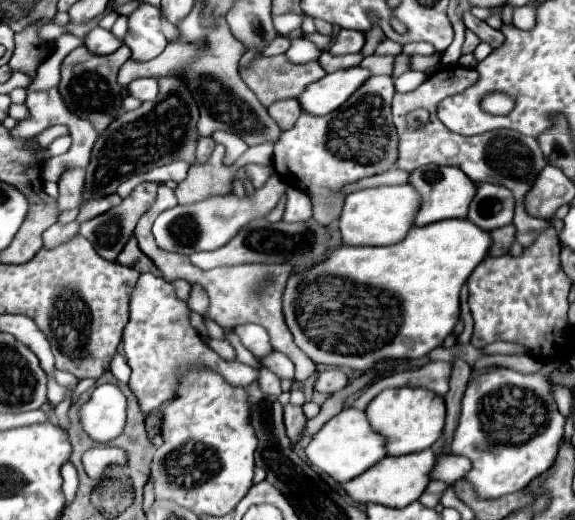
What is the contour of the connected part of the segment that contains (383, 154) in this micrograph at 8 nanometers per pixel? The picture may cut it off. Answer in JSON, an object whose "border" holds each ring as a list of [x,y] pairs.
{"border":[[[372,76],[364,86],[352,94],[344,106],[326,116],[312,116],[302,112],[296,124],[286,130],[274,144],[276,174],[294,188],[308,194],[312,212],[324,226],[340,218],[344,206],[342,188],[360,178],[388,172],[398,160],[398,134],[392,122],[392,98],[396,88],[390,76]]]}

